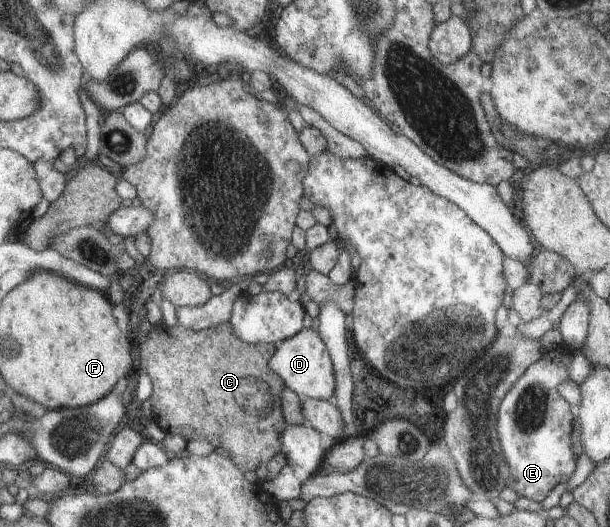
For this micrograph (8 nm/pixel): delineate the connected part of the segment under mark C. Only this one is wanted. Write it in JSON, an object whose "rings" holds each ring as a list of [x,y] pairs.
{"rings":[[[228,322],[201,330],[193,330],[180,323],[175,327],[162,323],[152,325],[148,335],[141,336],[138,346],[140,368],[146,371],[153,383],[152,419],[165,432],[178,433],[186,441],[207,439],[213,446],[227,449],[232,455],[231,460],[243,472],[254,471],[260,464],[267,464],[281,451],[281,435],[288,424],[280,406],[285,382],[269,366],[273,353],[277,352],[278,343],[246,343],[237,337]]]}

